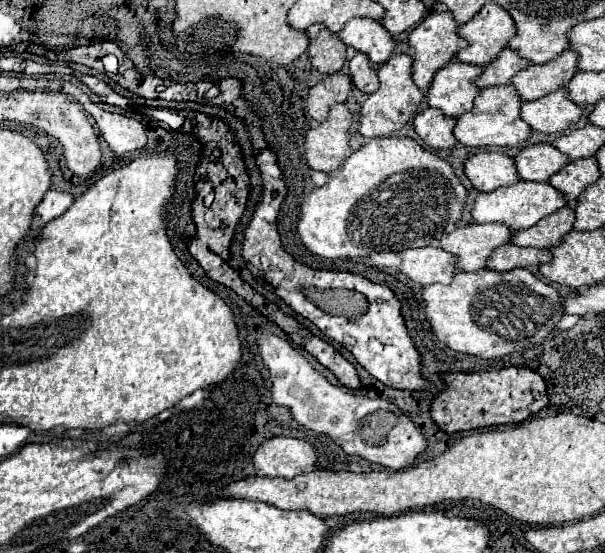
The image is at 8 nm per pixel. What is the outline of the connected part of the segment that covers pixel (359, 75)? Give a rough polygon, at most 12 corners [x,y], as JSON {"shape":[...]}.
{"shape":[[356,53],[350,77],[362,93],[378,91],[376,67]]}

